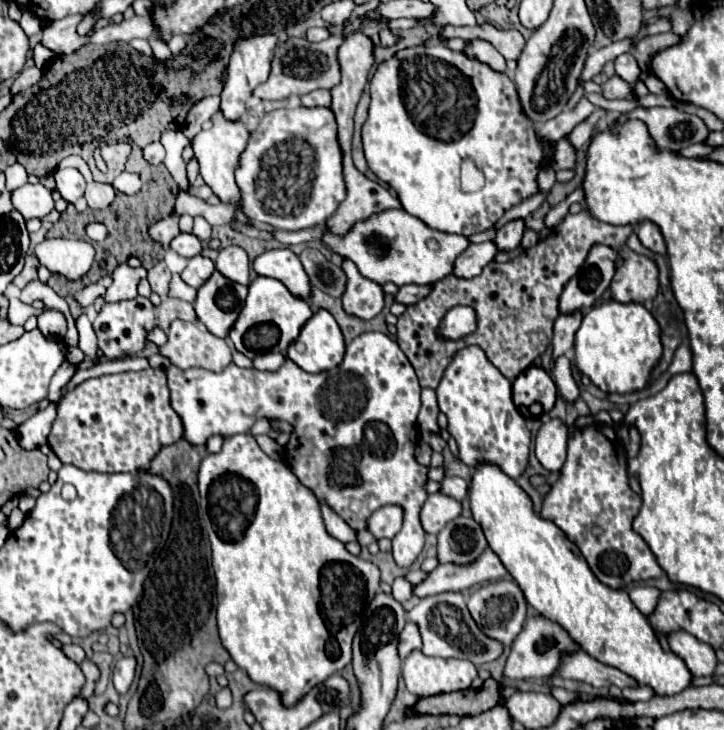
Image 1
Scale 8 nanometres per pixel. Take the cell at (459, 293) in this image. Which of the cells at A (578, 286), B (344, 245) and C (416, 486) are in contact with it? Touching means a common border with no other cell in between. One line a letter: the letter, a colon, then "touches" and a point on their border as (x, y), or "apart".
A: touches (578, 270)
B: touches (442, 278)
C: touches (408, 361)

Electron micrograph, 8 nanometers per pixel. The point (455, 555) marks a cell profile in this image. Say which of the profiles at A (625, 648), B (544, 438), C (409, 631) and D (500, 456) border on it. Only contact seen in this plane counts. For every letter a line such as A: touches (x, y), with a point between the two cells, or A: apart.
A: touches (480, 527)
B: apart
C: apart
D: apart

